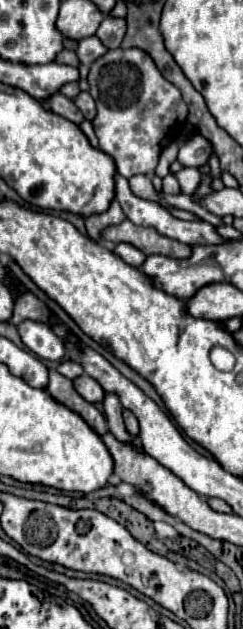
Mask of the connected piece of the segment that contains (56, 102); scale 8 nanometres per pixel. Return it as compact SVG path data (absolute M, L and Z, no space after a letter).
M54 92L50 98L46 98L46 100L44 100L44 106L50 108L52 112L56 112L56 114L68 118L68 120L74 122L74 124L80 124L80 122L82 122L80 110L74 106L74 102L72 102L70 98L62 96L60 92Z

